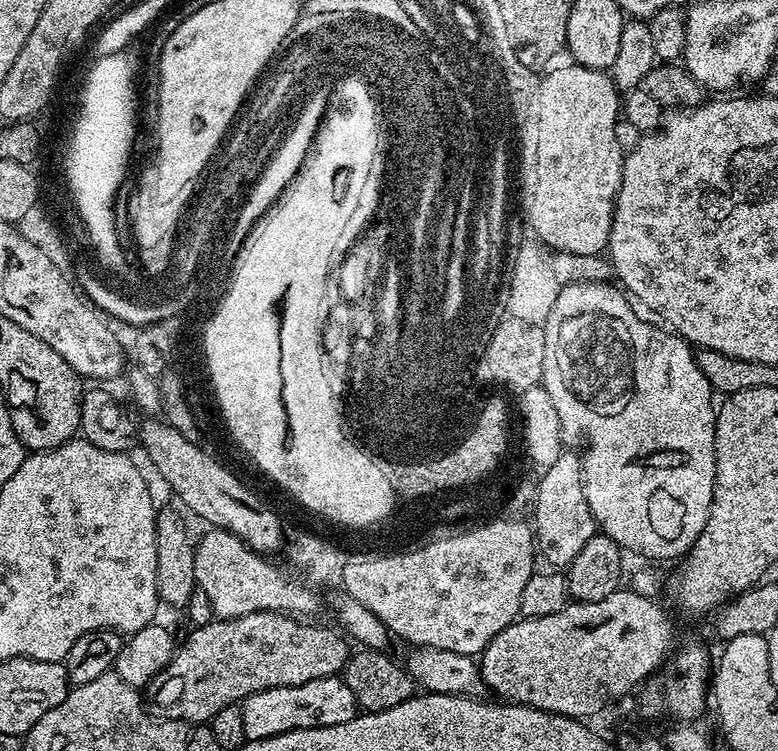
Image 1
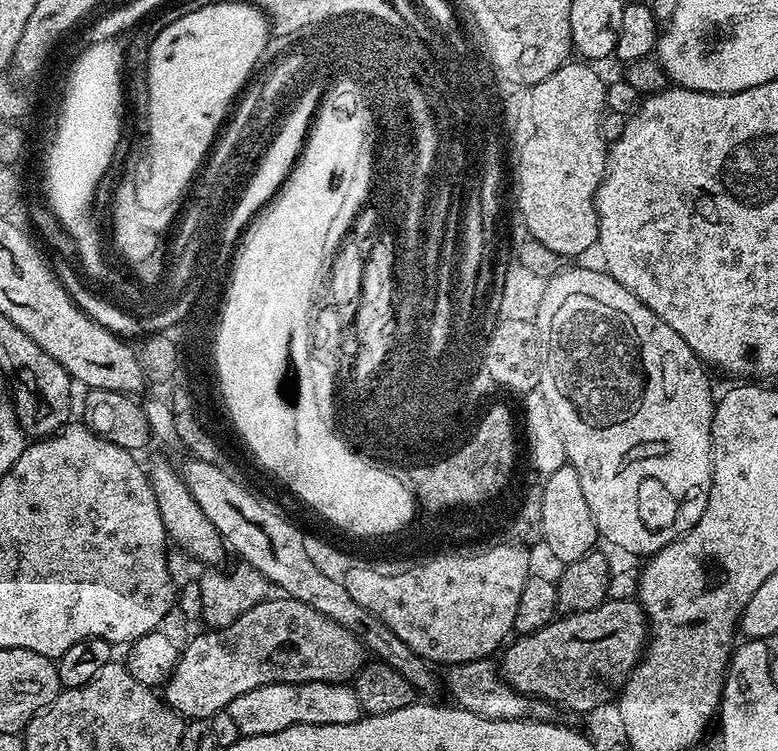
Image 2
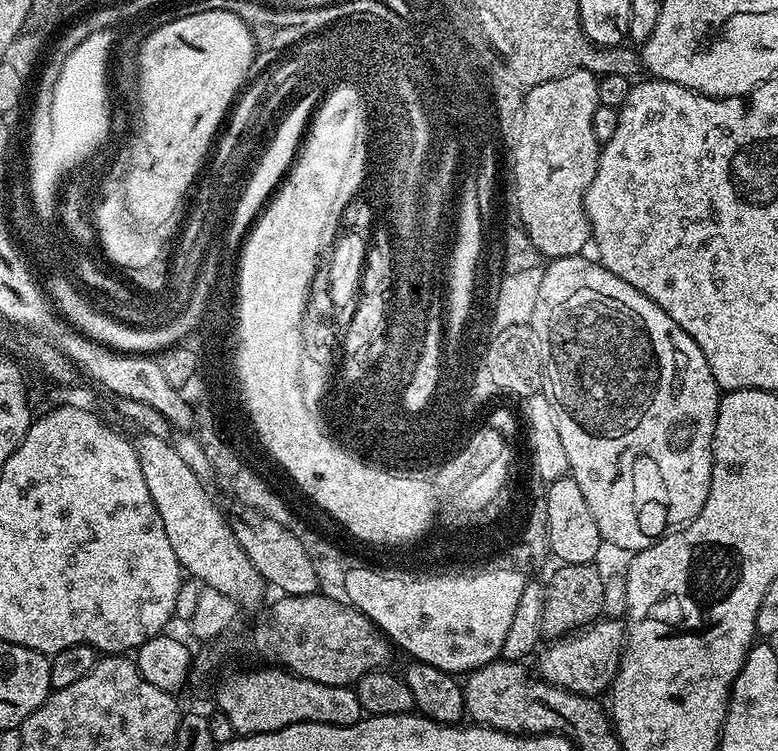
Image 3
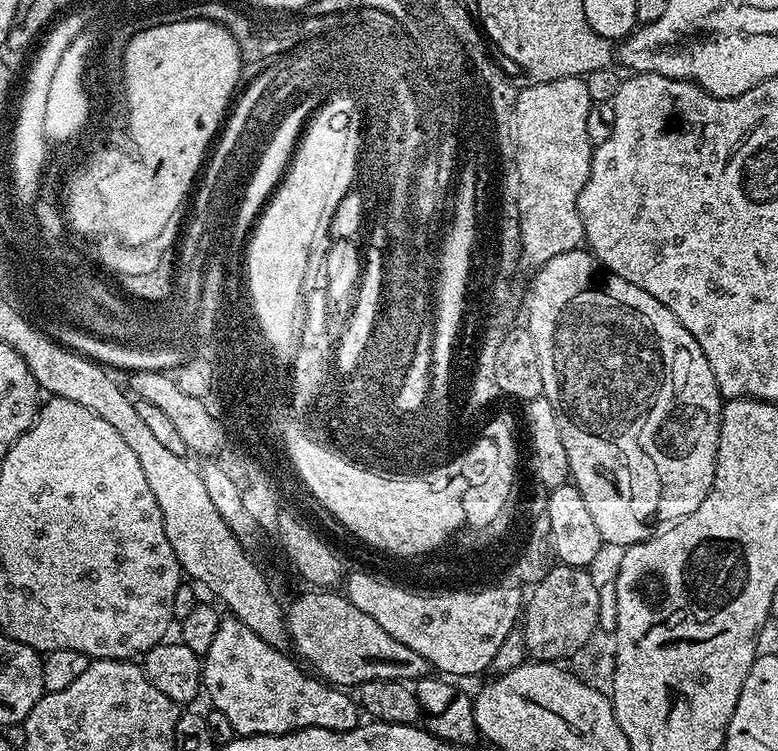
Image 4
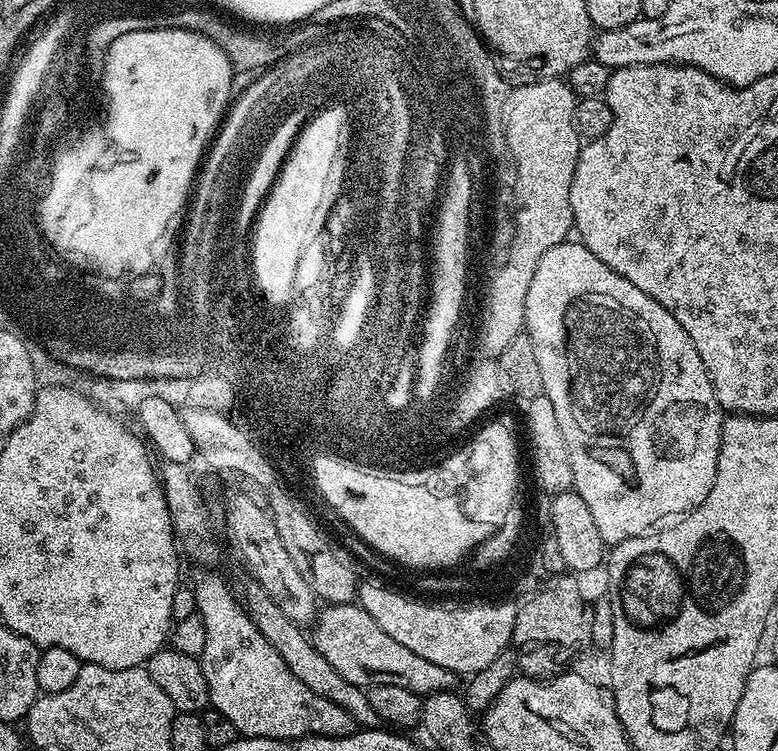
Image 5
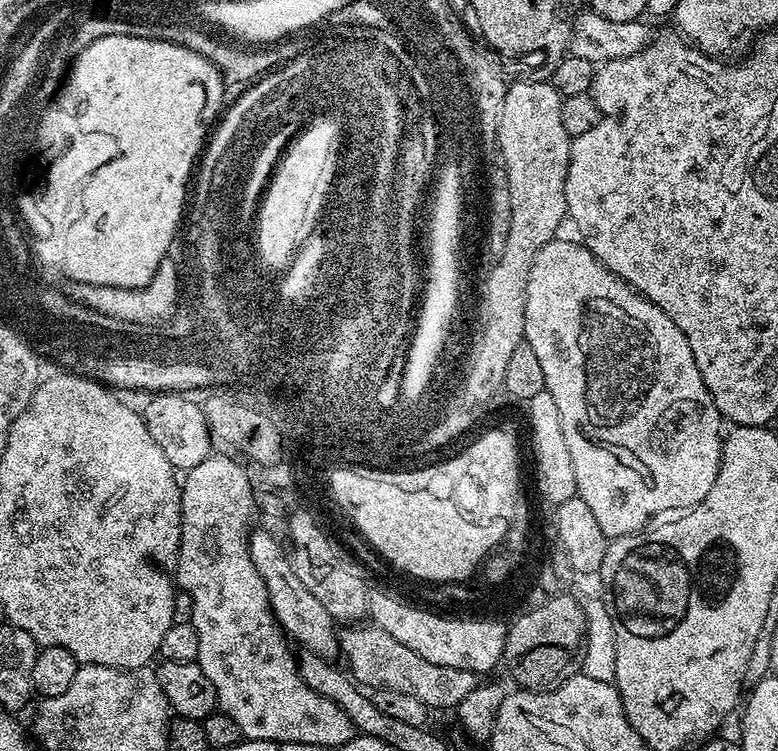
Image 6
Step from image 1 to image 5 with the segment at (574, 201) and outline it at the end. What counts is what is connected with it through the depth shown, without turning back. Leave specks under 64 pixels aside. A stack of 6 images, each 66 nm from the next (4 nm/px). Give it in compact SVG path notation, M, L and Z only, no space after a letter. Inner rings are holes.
M539 78L533 84L517 83L513 92L510 94L510 107L508 107L508 120L506 126L506 142L511 145L511 152L516 152L516 160L520 161L520 230L517 237L510 241L512 257L508 261L508 268L496 276L496 284L492 284L492 296L488 296L487 311L484 313L484 342L488 349L495 349L498 353L506 350L514 338L525 331L524 315L526 314L526 290L530 290L530 281L534 279L534 270L538 270L538 262L542 259L542 254L550 250L550 246L558 246L569 239L568 231L573 231L572 211L570 210L570 182L574 182L574 166L578 166L578 154L582 147L582 135L576 128L575 108L578 97L564 78Z

